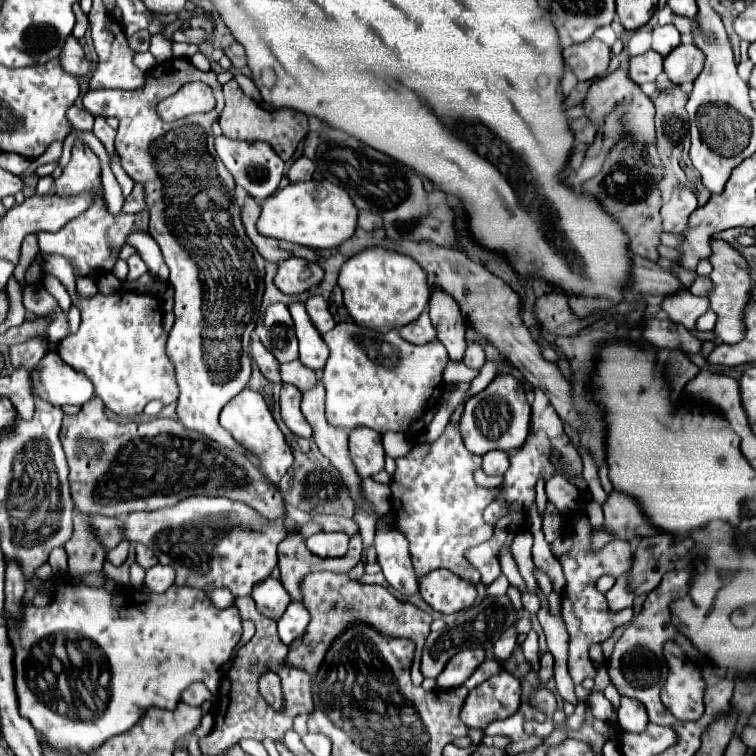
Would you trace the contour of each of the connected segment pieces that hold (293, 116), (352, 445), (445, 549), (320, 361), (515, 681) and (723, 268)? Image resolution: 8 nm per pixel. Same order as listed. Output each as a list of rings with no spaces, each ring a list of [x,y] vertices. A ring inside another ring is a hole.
[[[235,79],[223,85],[223,95],[225,95],[225,109],[221,111],[219,125],[227,137],[243,141],[267,141],[283,161],[289,161],[299,141],[309,133],[307,117],[303,113],[297,113],[293,109],[275,109],[269,113],[259,103],[245,97]]]
[[[355,427],[349,433],[349,455],[359,477],[371,477],[385,465],[381,433],[369,427]]]
[[[449,421],[449,425],[445,427],[445,431],[441,433],[441,437],[437,441],[415,443],[407,455],[395,459],[395,465],[397,465],[397,469],[395,469],[395,473],[391,477],[391,485],[389,485],[393,513],[395,513],[395,527],[409,541],[409,553],[413,557],[413,567],[415,567],[417,577],[423,577],[435,569],[449,569],[467,581],[479,583],[481,575],[469,563],[469,559],[465,559],[465,551],[475,545],[481,545],[483,541],[489,541],[493,537],[495,527],[483,521],[483,511],[501,493],[501,487],[487,489],[487,487],[479,487],[475,483],[473,473],[477,469],[481,469],[481,457],[467,451],[467,447],[463,445],[463,439],[459,435],[459,425]]]
[[[293,301],[289,305],[289,311],[295,321],[295,329],[297,329],[301,363],[313,371],[321,371],[325,367],[327,355],[329,355],[329,349],[327,349],[321,333],[311,323],[311,319],[305,311],[305,305],[301,301]]]
[[[501,667],[501,671],[497,675],[489,677],[485,683],[481,683],[473,691],[469,691],[463,711],[461,711],[461,719],[471,729],[485,729],[491,721],[505,719],[505,717],[513,715],[519,709],[519,705],[521,705],[521,681],[517,675],[513,675],[511,671]]]
[[[711,241],[711,251],[713,255],[709,257],[709,263],[713,265],[713,271],[709,275],[713,287],[707,293],[709,297],[709,311],[717,313],[717,323],[715,323],[715,337],[717,343],[737,343],[741,341],[743,335],[743,309],[749,303],[749,295],[747,289],[751,285],[749,281],[749,269],[747,263],[743,261],[743,257],[737,253],[737,249],[733,249],[729,243],[725,241]]]

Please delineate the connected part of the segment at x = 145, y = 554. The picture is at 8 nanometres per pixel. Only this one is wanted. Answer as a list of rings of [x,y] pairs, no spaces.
[[[137,543],[137,563],[143,569],[149,569],[149,567],[153,567],[157,563],[157,557],[149,547],[145,547],[143,543]]]

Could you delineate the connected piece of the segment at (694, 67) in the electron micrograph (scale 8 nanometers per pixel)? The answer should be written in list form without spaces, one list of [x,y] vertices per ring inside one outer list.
[[[681,43],[665,57],[665,73],[671,83],[695,81],[703,69],[703,53],[693,43]]]

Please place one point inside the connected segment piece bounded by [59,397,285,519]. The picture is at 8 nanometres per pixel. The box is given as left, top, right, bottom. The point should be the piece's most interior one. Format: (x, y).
(145, 466)

